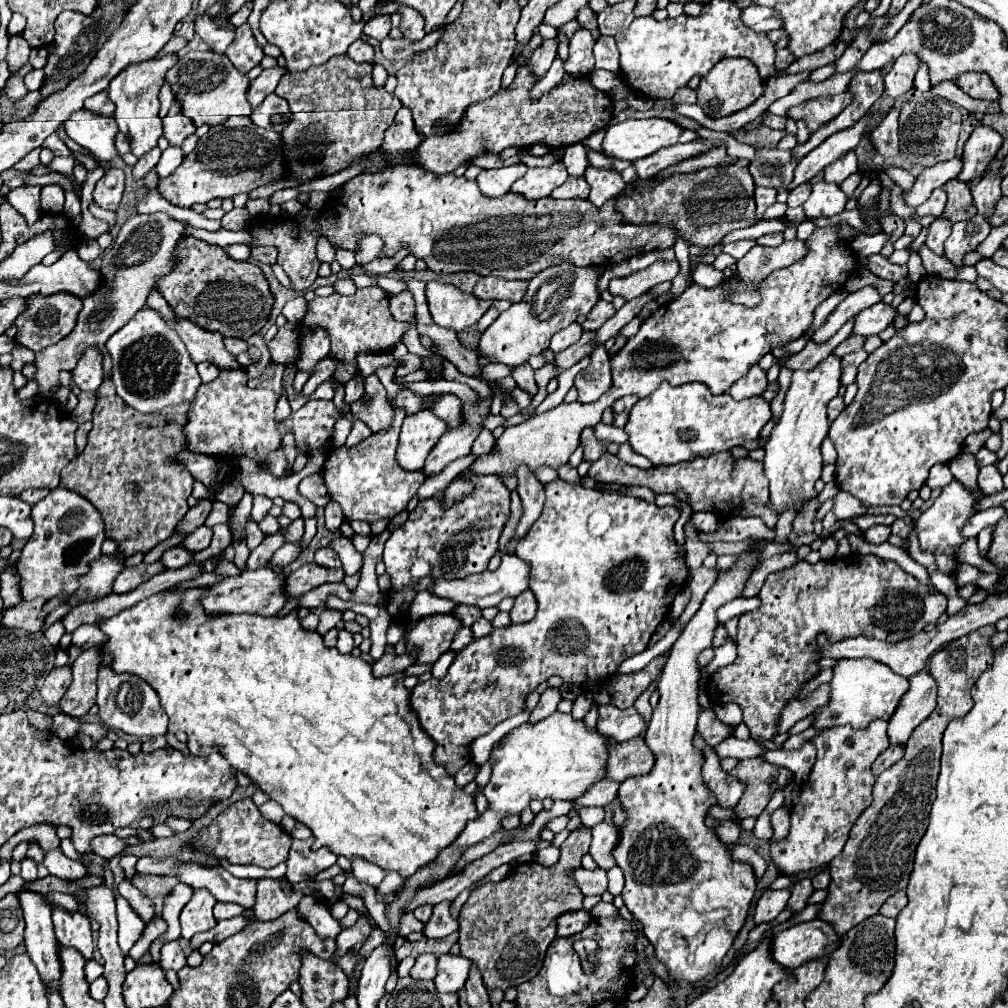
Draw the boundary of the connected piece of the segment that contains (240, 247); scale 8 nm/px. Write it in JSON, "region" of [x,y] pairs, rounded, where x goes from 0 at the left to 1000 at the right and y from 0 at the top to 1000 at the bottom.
{"region":[[[233,242],[233,244],[225,244],[223,250],[231,256],[231,258],[247,258],[249,256],[249,248],[243,242]]]}

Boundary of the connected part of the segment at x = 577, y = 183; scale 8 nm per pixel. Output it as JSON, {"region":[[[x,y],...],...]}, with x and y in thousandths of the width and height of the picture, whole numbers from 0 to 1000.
{"region":[[[563,177],[563,181],[547,190],[547,196],[584,196],[584,183],[580,177]]]}

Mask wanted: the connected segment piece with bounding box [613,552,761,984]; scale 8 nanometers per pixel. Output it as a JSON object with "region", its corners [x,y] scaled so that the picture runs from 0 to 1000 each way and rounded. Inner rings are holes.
{"region":[[[751,548],[733,550],[733,558],[723,567],[713,567],[711,577],[701,587],[693,607],[682,617],[678,629],[668,639],[664,647],[664,655],[658,663],[658,669],[652,677],[652,685],[656,688],[656,694],[652,702],[648,704],[640,736],[644,736],[646,746],[650,748],[650,760],[640,770],[628,770],[620,774],[614,782],[614,796],[616,802],[622,806],[622,813],[618,819],[614,819],[614,835],[608,841],[608,851],[612,859],[620,867],[620,881],[618,881],[618,893],[624,905],[638,917],[638,927],[650,940],[650,948],[664,960],[664,964],[670,968],[672,974],[695,974],[703,970],[705,964],[715,960],[715,954],[723,940],[727,938],[727,933],[731,925],[735,923],[743,897],[749,889],[751,871],[743,857],[727,853],[723,841],[711,831],[709,823],[701,821],[699,810],[705,800],[711,800],[711,792],[705,786],[705,782],[697,776],[695,762],[697,762],[697,746],[688,740],[691,710],[693,710],[693,698],[691,698],[691,675],[693,675],[693,663],[691,663],[691,649],[705,641],[709,623],[711,623],[711,611],[709,605],[731,593],[733,587],[739,581],[739,575],[747,567],[747,563],[753,560]],[[713,915],[713,933],[709,933],[709,940],[705,942],[701,938],[701,958],[686,958],[684,956],[684,935],[699,921],[699,917]]]}

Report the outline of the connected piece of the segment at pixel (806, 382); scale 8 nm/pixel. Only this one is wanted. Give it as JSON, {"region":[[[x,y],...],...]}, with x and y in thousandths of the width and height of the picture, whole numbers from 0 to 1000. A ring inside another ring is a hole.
{"region":[[[822,353],[807,369],[787,369],[785,385],[779,393],[779,407],[773,415],[773,421],[767,425],[759,440],[759,470],[767,476],[767,490],[763,502],[775,510],[781,504],[787,504],[791,510],[797,506],[797,500],[805,494],[811,494],[809,478],[814,472],[814,438],[820,433],[820,399],[826,397],[832,389],[834,375],[834,357]]]}

